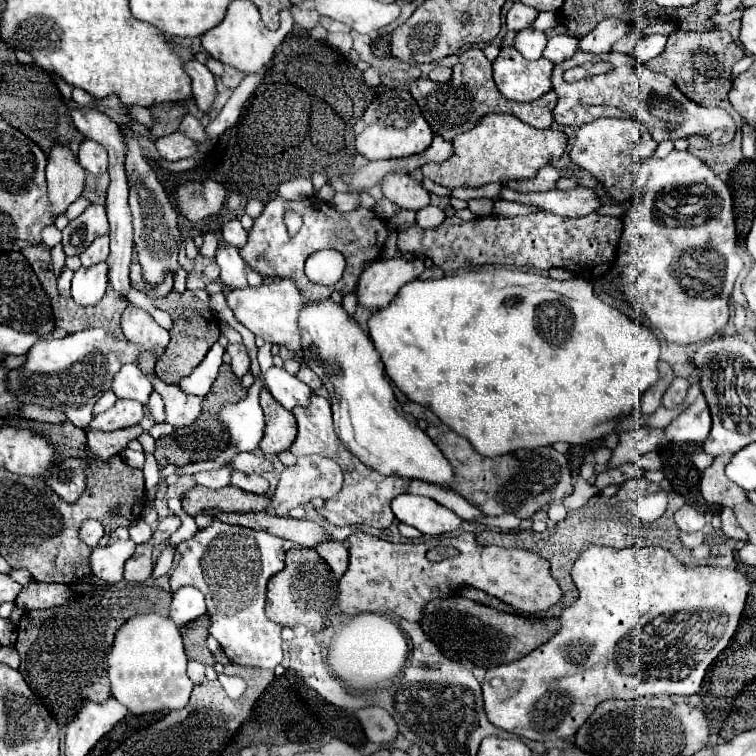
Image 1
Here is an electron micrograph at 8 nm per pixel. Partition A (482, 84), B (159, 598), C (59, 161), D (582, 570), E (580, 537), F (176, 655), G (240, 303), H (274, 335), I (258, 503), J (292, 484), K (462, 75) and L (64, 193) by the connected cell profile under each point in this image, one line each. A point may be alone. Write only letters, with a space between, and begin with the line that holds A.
A K
B
C L
D
E
F
G H
I
J

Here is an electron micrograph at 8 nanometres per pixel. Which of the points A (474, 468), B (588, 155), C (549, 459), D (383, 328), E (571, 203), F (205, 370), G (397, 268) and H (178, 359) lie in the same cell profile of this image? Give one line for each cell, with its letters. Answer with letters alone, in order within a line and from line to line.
A C
B
D
E
F
G
H

